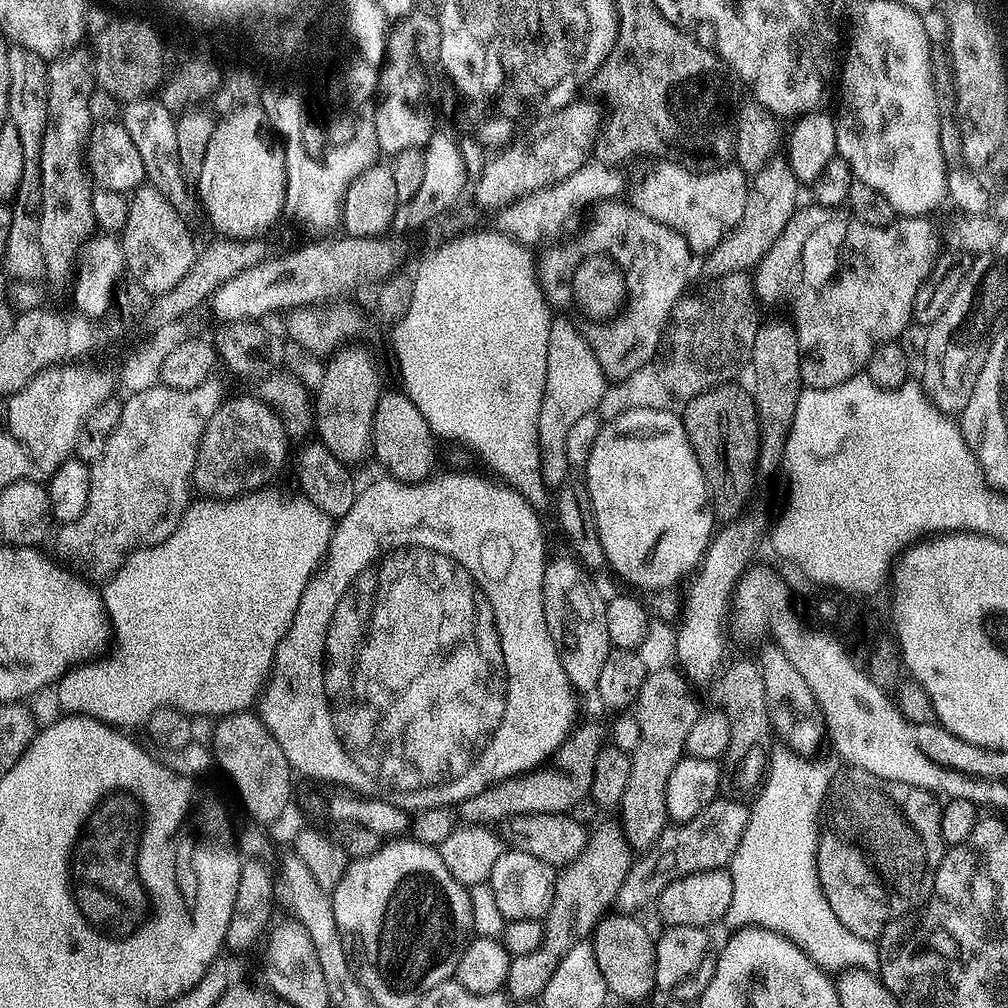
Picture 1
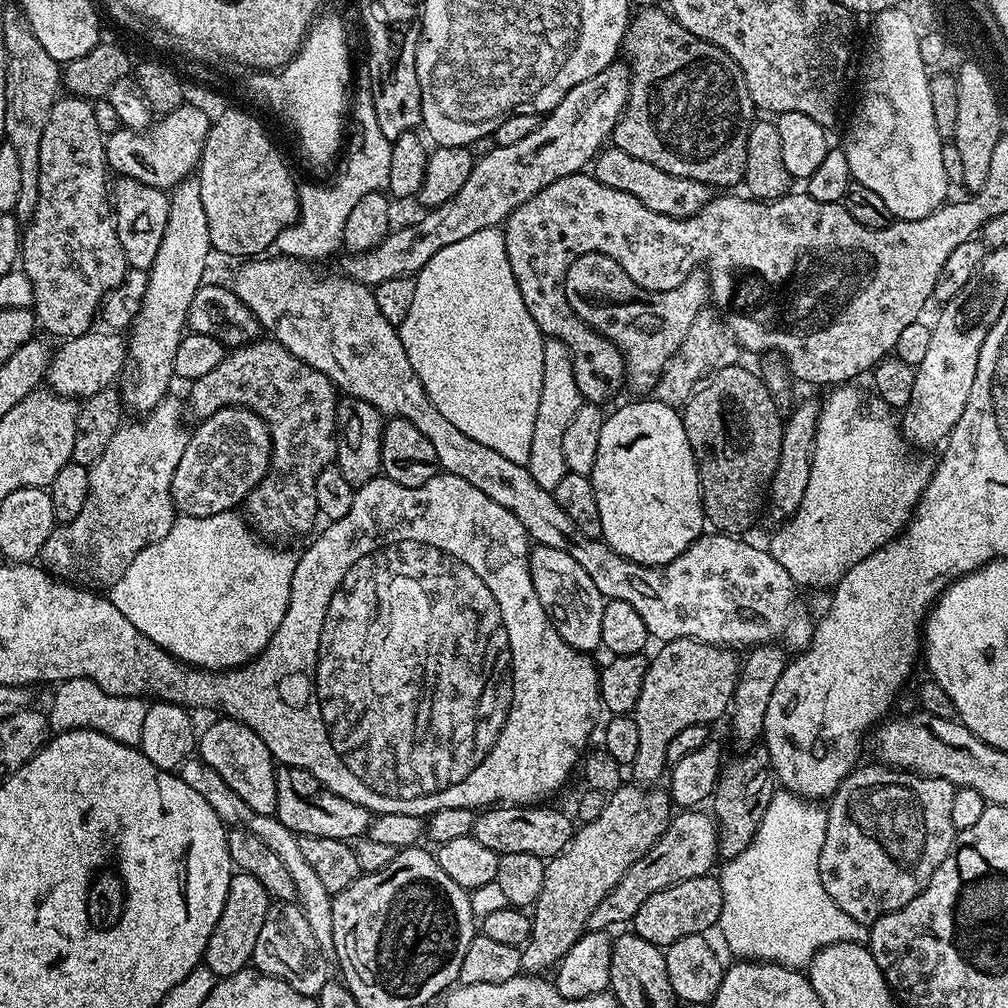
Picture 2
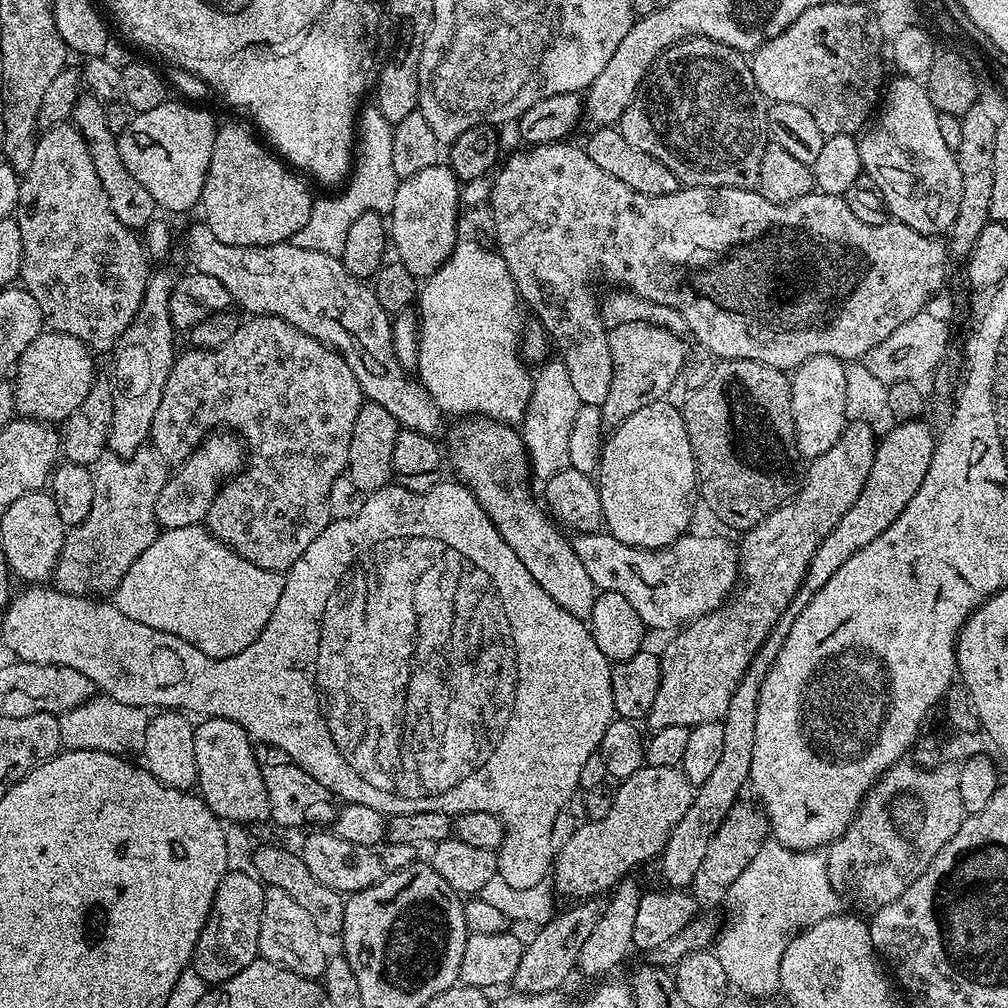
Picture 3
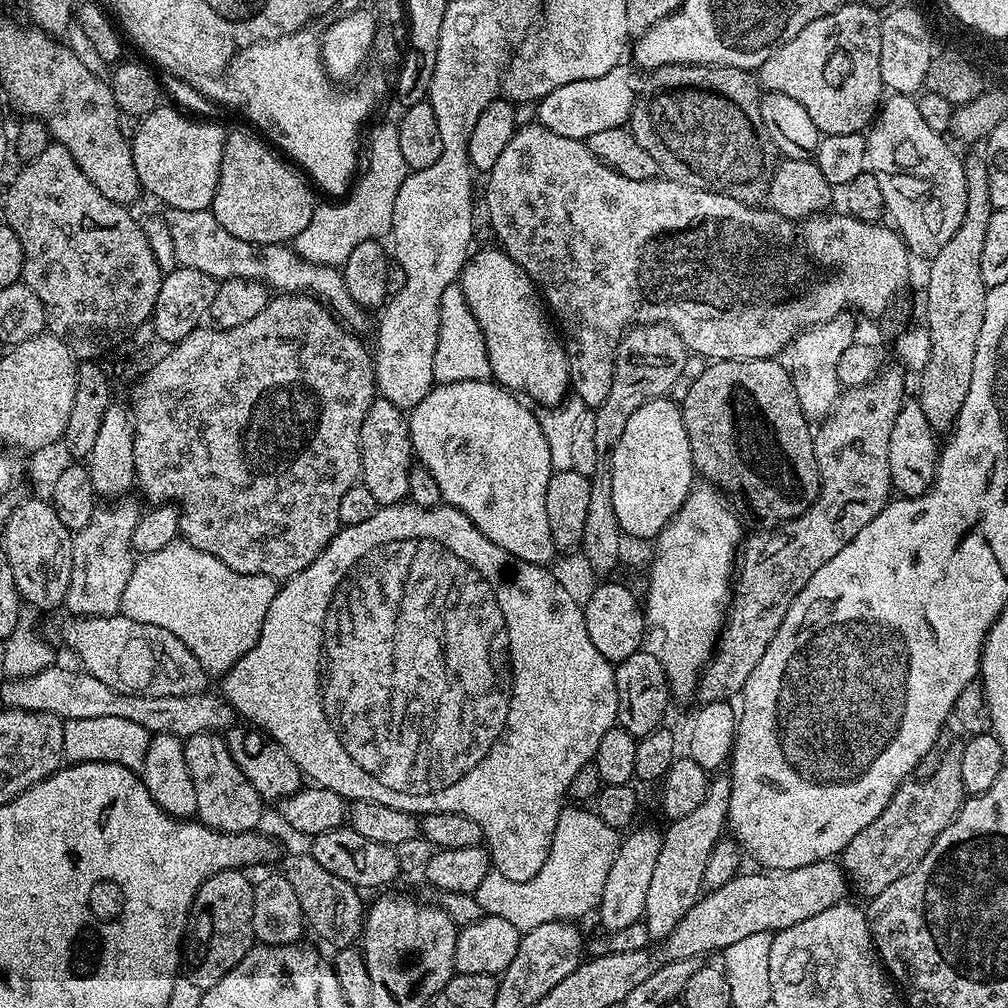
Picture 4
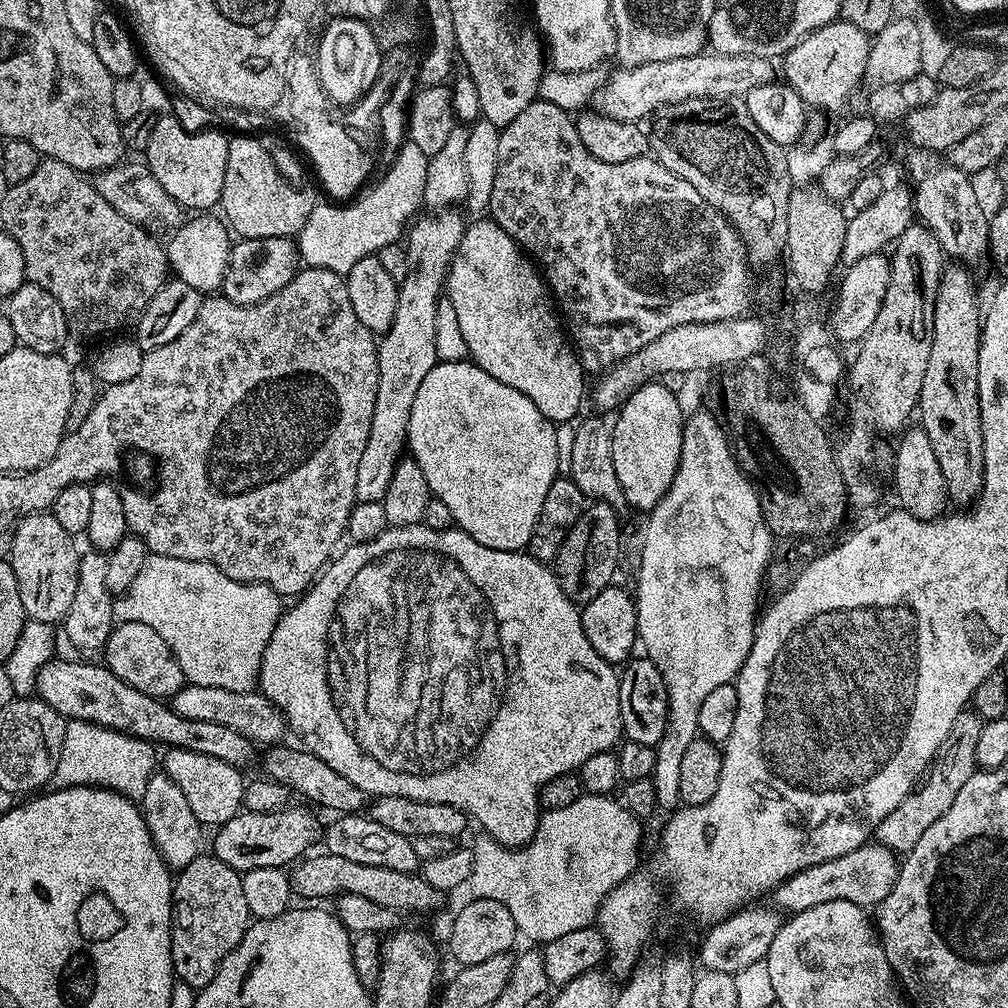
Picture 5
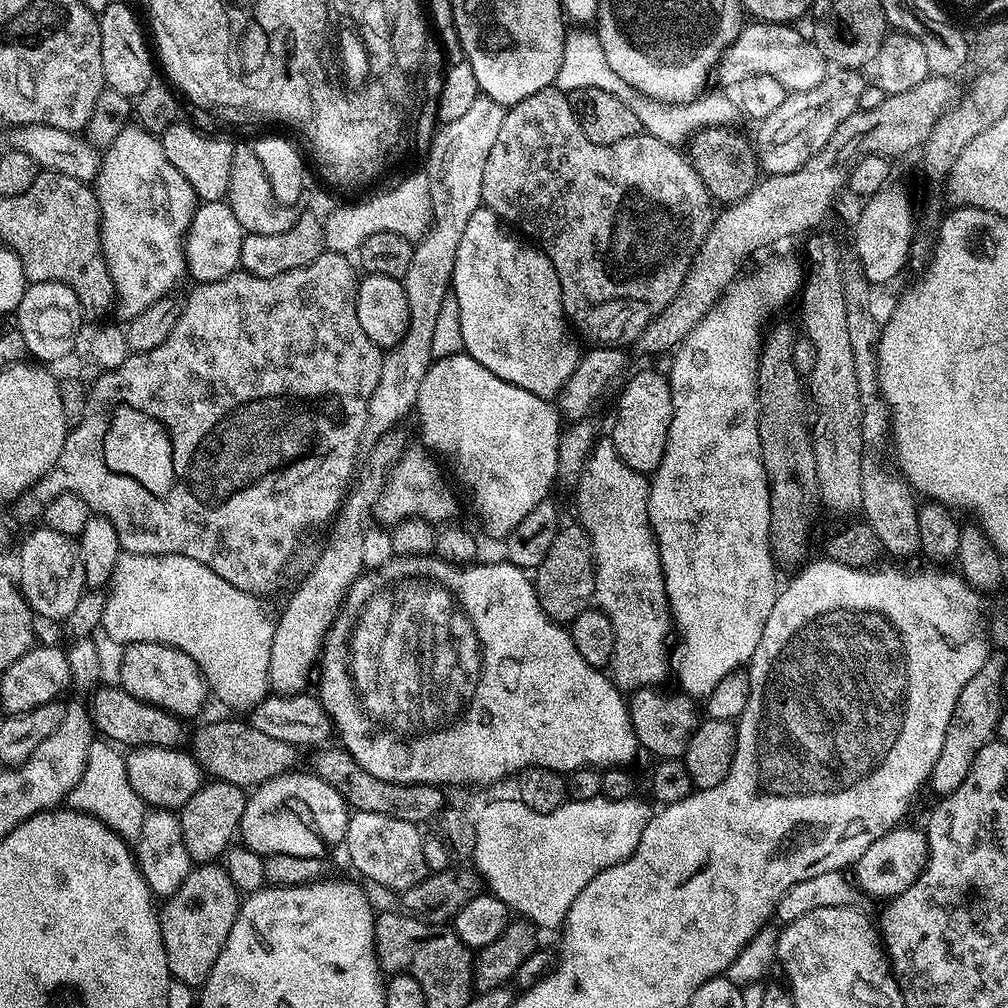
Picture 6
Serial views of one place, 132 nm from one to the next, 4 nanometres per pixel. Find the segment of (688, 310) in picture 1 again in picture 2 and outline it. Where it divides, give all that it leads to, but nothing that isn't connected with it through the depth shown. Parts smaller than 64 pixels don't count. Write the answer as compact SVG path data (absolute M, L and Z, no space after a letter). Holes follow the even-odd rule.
M705 310L696 315L690 326L690 334L686 334L682 346L678 346L674 358L666 362L657 380L654 389L655 399L661 400L663 404L671 408L683 409L697 387L704 384L713 372L741 363L740 343L736 341L736 335L733 334L731 327L725 321L724 324L720 321L719 315L721 316L721 313L716 310Z

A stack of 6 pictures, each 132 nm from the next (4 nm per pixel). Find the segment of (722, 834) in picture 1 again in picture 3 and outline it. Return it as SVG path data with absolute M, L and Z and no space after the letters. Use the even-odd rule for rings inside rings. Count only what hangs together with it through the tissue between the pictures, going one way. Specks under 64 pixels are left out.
M588 898L583 902L576 902L573 908L565 912L557 911L552 919L535 929L536 937L525 943L522 962L518 962L518 970L514 970L514 978L511 987L515 991L522 992L526 996L534 994L546 994L563 989L568 975L578 968L578 954L582 954L582 942L590 938L590 930L602 918L604 904L599 899Z

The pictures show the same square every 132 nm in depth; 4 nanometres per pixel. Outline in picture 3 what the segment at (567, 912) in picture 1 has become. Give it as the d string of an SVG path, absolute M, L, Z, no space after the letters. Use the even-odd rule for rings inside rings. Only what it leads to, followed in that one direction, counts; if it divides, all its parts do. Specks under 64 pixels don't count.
M645 766L619 781L618 787L620 789L615 789L610 814L606 814L606 818L584 822L581 828L576 828L569 834L568 841L561 848L559 845L550 876L553 881L556 879L554 888L561 897L562 895L576 896L572 898L599 897L601 895L599 892L607 893L615 889L616 885L631 873L628 871L635 864L644 864L647 860L655 861L664 851L672 828L678 826L678 822L682 822L682 814L690 810L694 795L694 785L684 777L679 767Z

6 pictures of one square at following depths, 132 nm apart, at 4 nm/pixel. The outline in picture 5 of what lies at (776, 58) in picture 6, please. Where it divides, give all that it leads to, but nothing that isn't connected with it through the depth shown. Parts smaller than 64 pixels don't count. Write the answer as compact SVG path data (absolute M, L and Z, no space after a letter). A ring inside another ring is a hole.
M697 54L686 58L670 58L666 62L646 62L646 66L626 68L617 67L617 72L607 77L605 83L592 96L591 107L601 114L614 117L615 120L643 121L665 104L677 104L683 100L694 98L710 98L711 100L726 100L743 97L754 86L773 83L773 61L766 56L721 56L719 54Z

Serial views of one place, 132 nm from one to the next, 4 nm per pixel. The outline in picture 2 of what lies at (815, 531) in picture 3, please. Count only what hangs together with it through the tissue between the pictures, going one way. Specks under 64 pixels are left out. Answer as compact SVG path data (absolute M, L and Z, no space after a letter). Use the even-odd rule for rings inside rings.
M678 638L661 643L648 661L642 694L638 694L635 718L638 722L638 754L630 766L631 779L641 786L652 786L666 772L666 750L670 738L686 726L712 726L720 715L729 711L736 674L738 656L731 648L718 644L701 644L698 640Z

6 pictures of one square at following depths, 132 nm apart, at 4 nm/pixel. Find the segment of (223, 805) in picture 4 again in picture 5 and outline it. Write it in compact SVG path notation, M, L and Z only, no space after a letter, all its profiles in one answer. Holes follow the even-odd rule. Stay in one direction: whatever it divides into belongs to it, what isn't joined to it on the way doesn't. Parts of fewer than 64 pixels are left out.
M168 748L162 756L162 770L186 794L186 802L190 802L190 810L194 810L194 818L202 826L219 826L230 822L245 807L244 786L246 776L241 769L230 766L218 758L210 758L210 754L198 754L185 748Z

